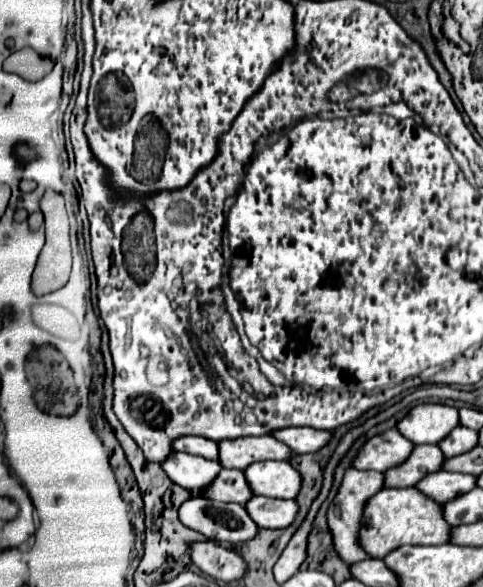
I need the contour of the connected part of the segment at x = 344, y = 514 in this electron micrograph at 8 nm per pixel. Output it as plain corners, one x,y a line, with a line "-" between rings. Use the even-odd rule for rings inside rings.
347,468
343,474
341,488
339,488
337,496
333,498
329,512
327,512
327,526
329,526
329,532
333,536
333,546
335,546
337,556
341,560
345,560
347,564
369,558
369,556
365,556
363,548
357,544
357,528
361,526
361,508
363,508
365,500
369,500
369,496
373,496
373,492
379,492
381,488
383,488
383,474
381,472

